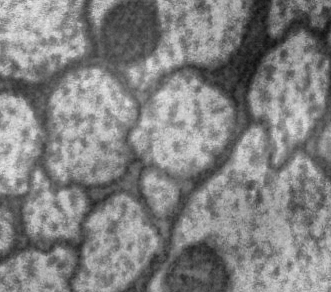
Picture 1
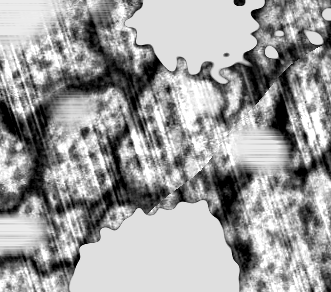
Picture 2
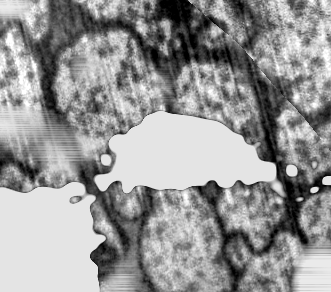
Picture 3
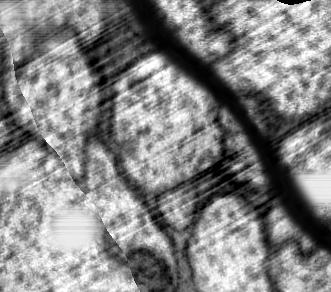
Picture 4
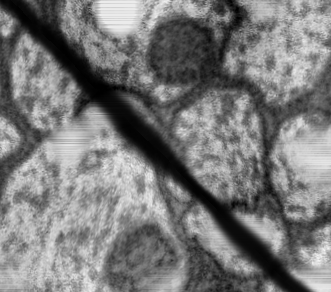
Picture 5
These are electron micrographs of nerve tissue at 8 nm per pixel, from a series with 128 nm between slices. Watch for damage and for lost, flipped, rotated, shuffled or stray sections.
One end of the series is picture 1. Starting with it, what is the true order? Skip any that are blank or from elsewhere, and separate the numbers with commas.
1, 5, 4, 3, 2

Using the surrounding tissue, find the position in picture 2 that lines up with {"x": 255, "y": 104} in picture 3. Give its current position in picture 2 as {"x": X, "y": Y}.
{"x": 47, "y": 130}

